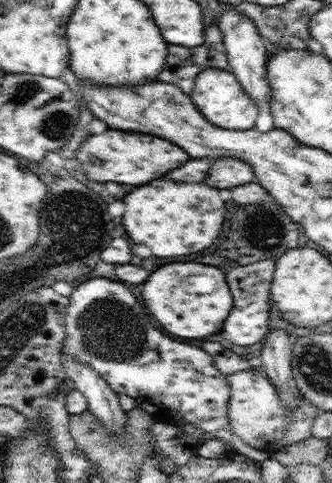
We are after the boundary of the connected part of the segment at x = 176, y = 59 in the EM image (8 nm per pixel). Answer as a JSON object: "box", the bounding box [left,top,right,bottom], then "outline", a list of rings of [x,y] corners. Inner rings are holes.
{"box":[158,16,228,94],"outline":[[[216,16],[211,25],[204,30],[205,42],[195,48],[181,48],[177,44],[169,44],[169,56],[163,66],[163,70],[158,72],[163,78],[163,82],[177,84],[185,94],[193,90],[193,82],[199,71],[206,68],[227,69],[228,59],[224,47],[223,37],[220,32]]]}

